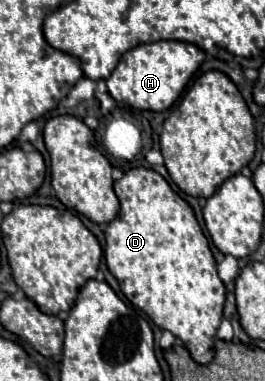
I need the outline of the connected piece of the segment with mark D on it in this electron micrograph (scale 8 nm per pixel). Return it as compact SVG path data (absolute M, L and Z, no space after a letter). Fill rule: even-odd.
M136 167L124 173L120 181L114 183L114 193L120 201L120 213L108 223L106 237L106 265L110 273L118 279L120 291L126 299L142 309L160 329L170 331L174 337L182 339L196 363L212 361L212 337L222 321L226 289L216 273L216 261L210 253L208 239L204 237L192 207L170 189L164 177L152 169Z

